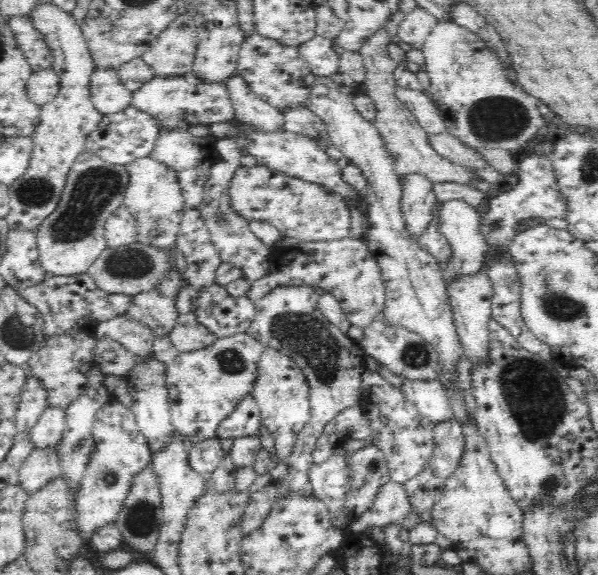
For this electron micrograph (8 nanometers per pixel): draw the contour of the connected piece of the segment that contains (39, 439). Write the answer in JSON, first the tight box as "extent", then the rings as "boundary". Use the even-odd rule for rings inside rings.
{"extent":[28,405,66,448],"boundary":[[[48,405],[33,429],[28,431],[35,448],[55,448],[62,440],[66,426],[66,410]]]}

